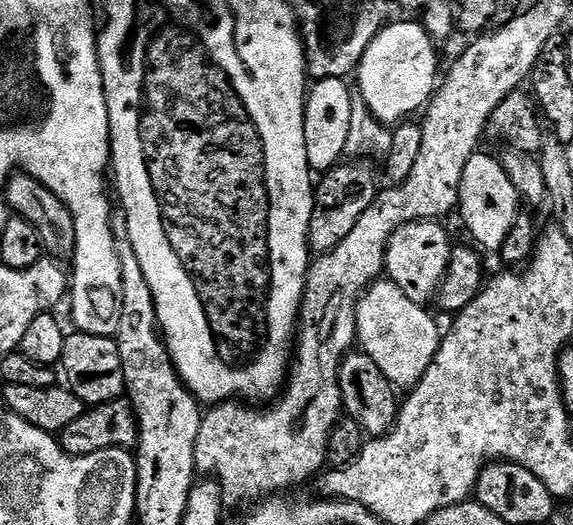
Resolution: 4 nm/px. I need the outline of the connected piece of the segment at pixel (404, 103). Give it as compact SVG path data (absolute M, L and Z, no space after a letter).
M423 22L391 23L381 27L358 68L359 98L372 111L372 116L385 125L396 125L415 116L412 114L416 110L419 112L431 100L441 74L440 59L436 56L437 44L430 41Z

